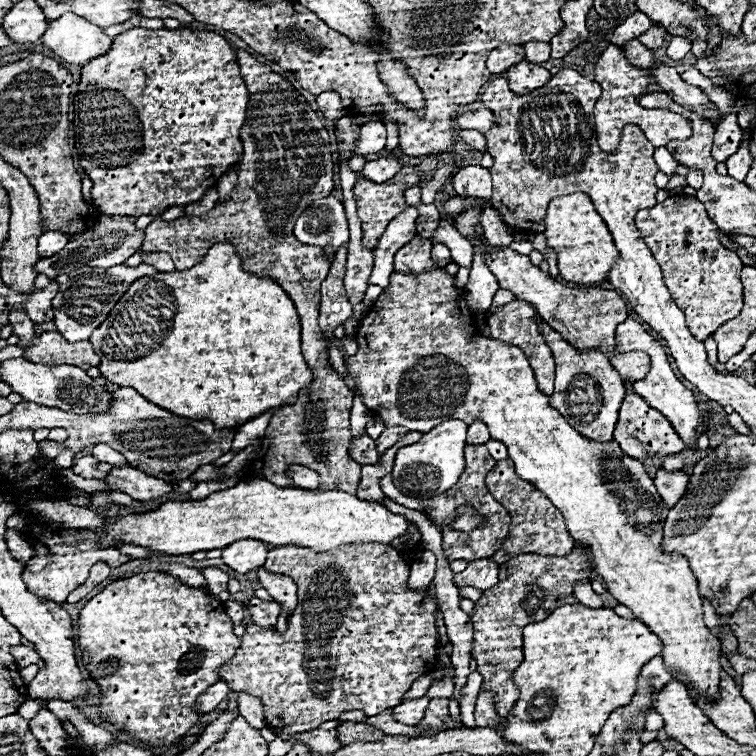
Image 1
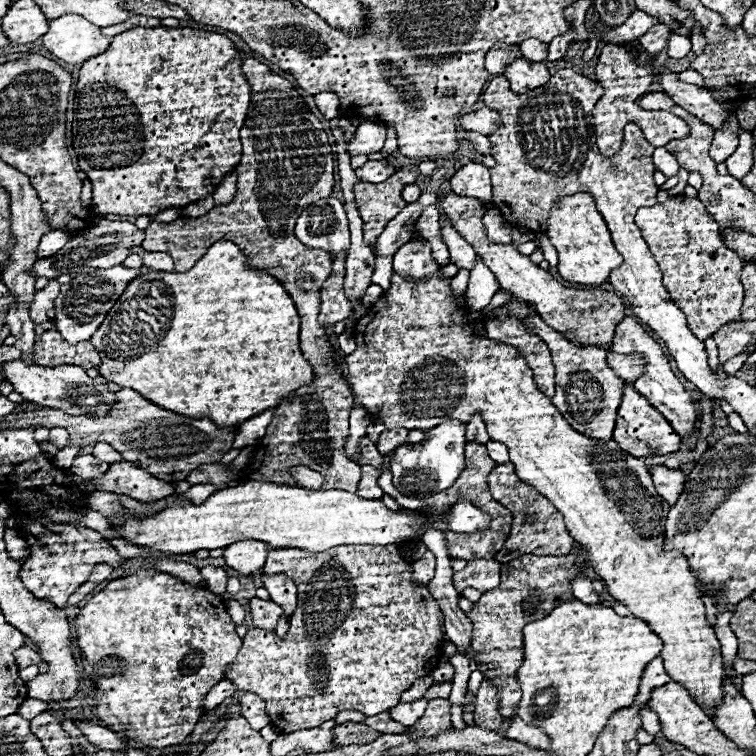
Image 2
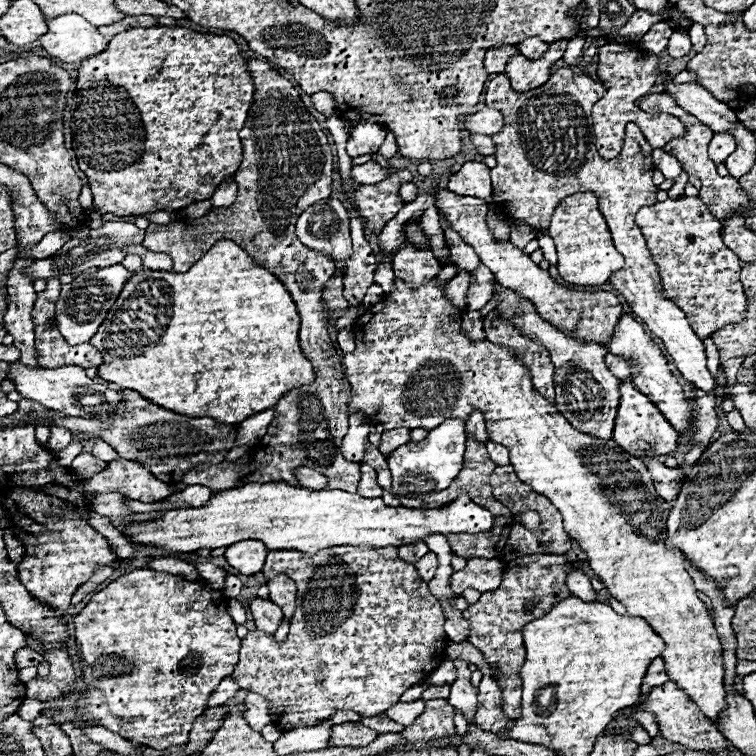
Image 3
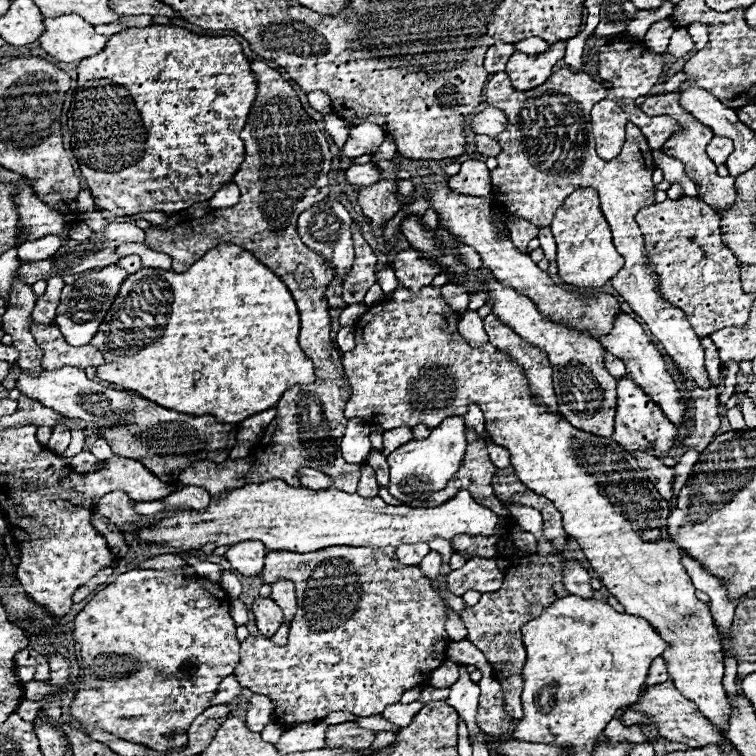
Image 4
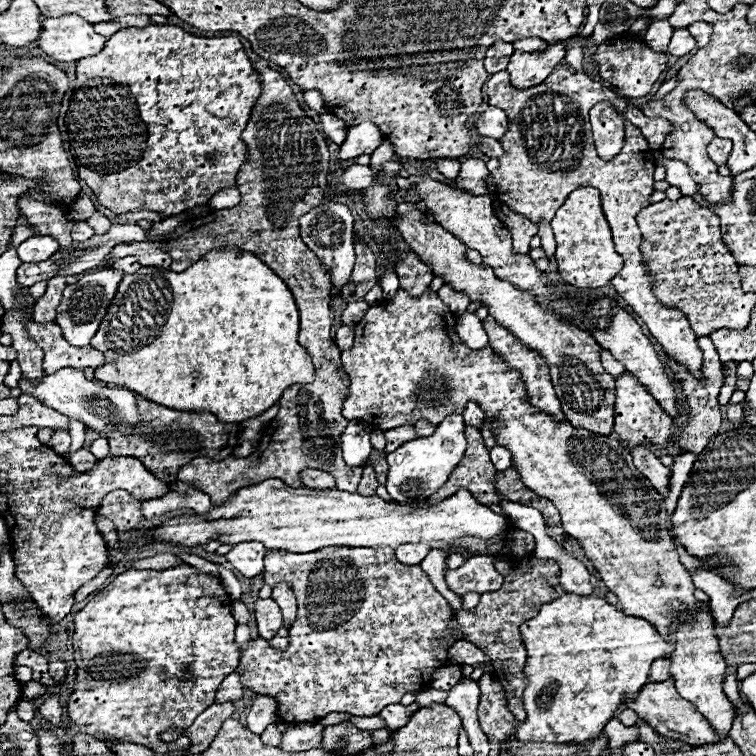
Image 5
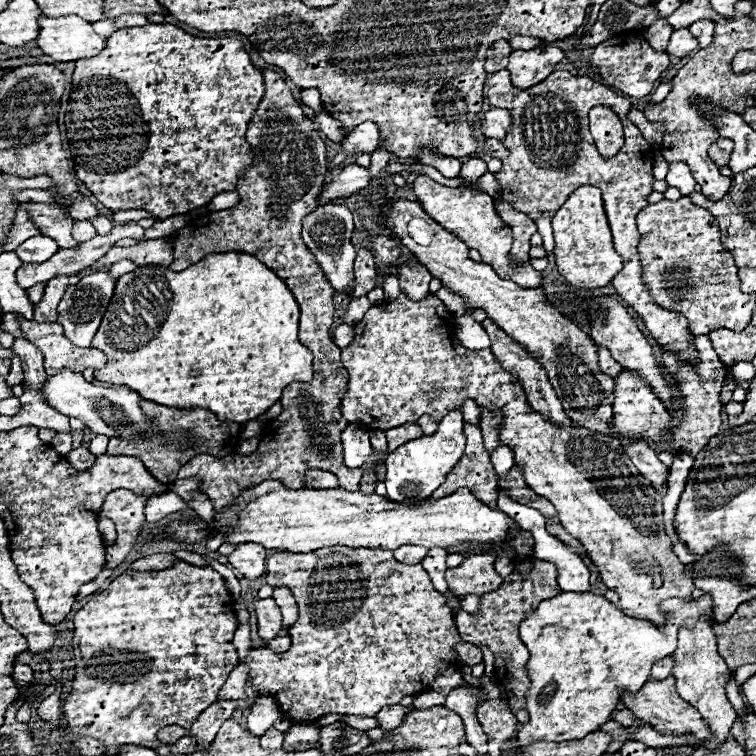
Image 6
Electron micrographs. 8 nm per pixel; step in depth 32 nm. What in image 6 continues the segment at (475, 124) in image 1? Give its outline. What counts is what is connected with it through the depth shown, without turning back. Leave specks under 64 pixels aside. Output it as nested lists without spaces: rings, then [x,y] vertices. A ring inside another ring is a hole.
[[[490,108],[482,122],[480,122],[480,132],[488,138],[496,138],[496,140],[502,140],[508,132],[512,124],[512,118],[508,114],[508,110],[502,110],[502,108]]]

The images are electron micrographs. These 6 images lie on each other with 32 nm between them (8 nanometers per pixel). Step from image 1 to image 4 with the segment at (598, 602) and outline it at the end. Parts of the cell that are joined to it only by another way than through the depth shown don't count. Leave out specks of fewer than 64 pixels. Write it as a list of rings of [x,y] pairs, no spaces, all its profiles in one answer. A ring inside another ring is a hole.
[[[566,558],[564,560],[564,582],[562,582],[570,594],[582,596],[582,598],[594,598],[594,588],[590,586],[588,572],[580,566],[580,562]]]

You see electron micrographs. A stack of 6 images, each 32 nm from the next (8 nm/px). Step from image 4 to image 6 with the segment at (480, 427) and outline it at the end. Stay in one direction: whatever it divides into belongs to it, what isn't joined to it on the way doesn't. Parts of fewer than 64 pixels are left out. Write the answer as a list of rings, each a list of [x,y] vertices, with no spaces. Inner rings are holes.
[[[468,400],[466,404],[464,404],[464,408],[462,408],[462,414],[464,414],[464,422],[468,422],[468,424],[480,424],[480,406],[474,402],[474,400]]]

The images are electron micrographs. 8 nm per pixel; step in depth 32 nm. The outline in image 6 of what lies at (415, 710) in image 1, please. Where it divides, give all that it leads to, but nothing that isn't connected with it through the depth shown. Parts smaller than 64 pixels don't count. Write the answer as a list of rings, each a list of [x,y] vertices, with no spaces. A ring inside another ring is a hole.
[[[396,704],[396,706],[382,708],[382,712],[378,712],[376,718],[380,720],[380,728],[382,730],[394,730],[394,728],[398,728],[404,722],[406,714],[412,712],[412,710],[414,710],[414,706],[400,706],[400,704]]]

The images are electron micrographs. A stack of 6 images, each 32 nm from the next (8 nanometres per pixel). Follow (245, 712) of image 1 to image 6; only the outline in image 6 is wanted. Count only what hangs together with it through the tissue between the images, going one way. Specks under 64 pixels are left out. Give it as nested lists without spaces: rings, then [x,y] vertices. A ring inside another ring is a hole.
[[[256,698],[248,714],[248,730],[254,736],[262,736],[278,718],[280,710],[272,698]]]

